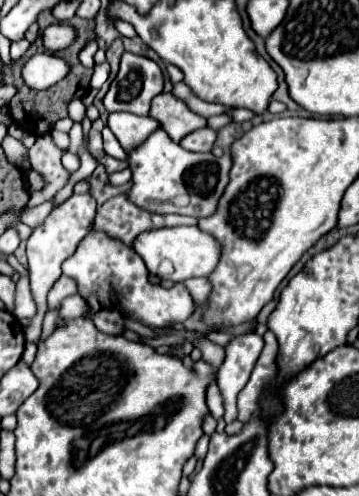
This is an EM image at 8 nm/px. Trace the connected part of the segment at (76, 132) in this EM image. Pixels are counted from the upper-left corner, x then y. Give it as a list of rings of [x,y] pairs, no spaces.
[[[74,121],[72,129],[70,129],[70,151],[72,151],[72,153],[76,153],[76,147],[80,147],[82,139],[84,139],[84,133],[82,133],[82,125]]]

